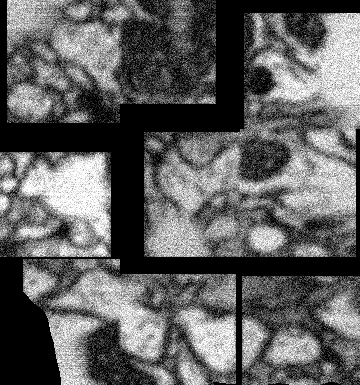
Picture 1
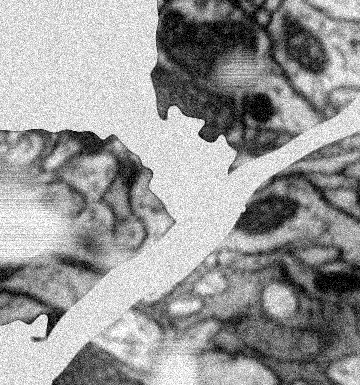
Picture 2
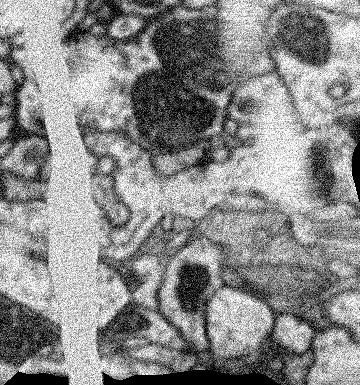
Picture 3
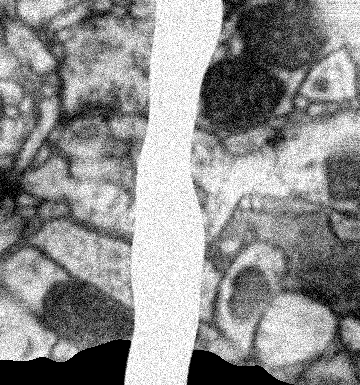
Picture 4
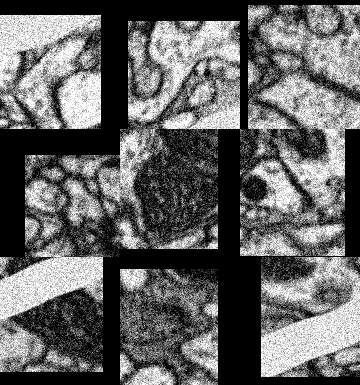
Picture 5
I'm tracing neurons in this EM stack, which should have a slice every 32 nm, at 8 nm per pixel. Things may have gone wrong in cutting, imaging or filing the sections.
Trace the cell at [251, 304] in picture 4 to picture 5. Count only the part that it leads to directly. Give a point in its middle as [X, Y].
[37, 87]

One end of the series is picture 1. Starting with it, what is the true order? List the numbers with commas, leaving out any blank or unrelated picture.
1, 2, 5, 3, 4

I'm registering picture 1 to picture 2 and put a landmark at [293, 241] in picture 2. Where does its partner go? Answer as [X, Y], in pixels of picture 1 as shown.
[284, 186]

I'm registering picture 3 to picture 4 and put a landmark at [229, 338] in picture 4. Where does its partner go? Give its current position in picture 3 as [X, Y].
[185, 329]

